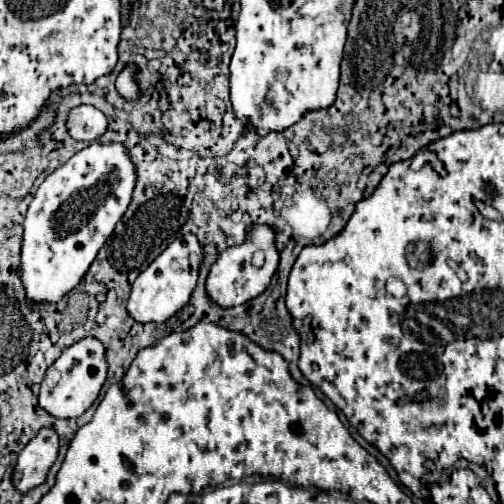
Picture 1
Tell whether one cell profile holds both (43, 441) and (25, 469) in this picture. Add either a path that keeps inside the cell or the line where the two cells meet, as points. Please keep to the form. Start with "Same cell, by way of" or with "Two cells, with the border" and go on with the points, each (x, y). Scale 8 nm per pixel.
Same cell, by way of (36, 456)

